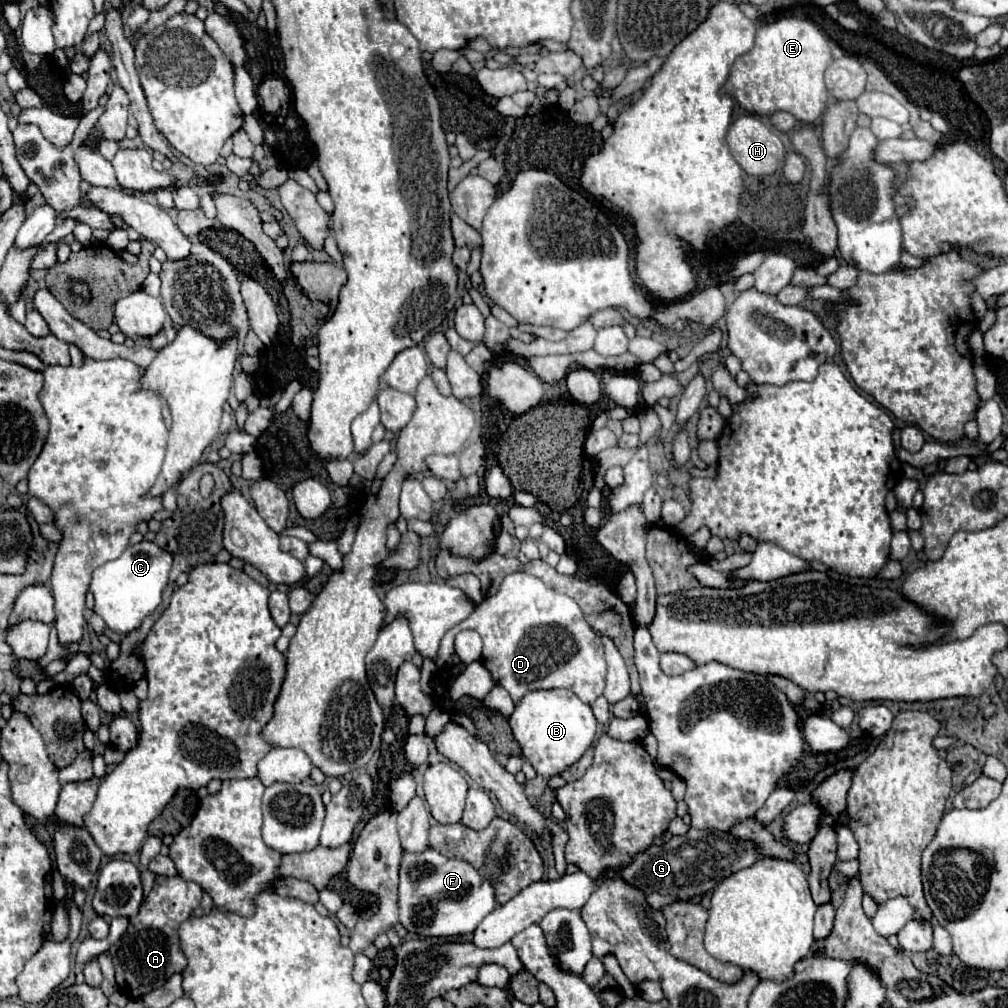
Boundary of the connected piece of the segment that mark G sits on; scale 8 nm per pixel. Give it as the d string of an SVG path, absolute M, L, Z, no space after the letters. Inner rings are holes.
M691 828L685 836L673 836L663 846L651 846L647 852L639 854L621 874L631 886L641 888L647 894L659 892L689 898L699 892L709 892L729 874L751 866L759 858L761 854L751 842L743 842L731 834L721 834L715 830Z

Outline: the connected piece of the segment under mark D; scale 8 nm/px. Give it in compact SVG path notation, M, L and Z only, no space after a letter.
M515 572L505 576L497 594L485 598L467 620L455 626L455 630L465 630L465 628L477 630L481 634L483 638L481 662L491 672L495 684L503 686L511 694L515 704L523 698L525 692L541 690L541 688L573 690L585 704L593 704L595 698L603 694L607 664L603 656L601 638L587 624L583 610L577 606L573 598L559 594L555 590L549 590L545 582L541 582L539 578L533 578L527 572Z

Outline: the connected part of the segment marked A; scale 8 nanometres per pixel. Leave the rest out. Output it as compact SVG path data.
M157 876L155 886L143 900L139 914L131 918L131 924L123 938L109 948L117 988L127 998L141 998L155 988L163 986L163 980L171 978L175 972L183 972L187 958L181 952L177 928L189 918L189 914L201 904L201 886L195 882L185 882L181 876Z

